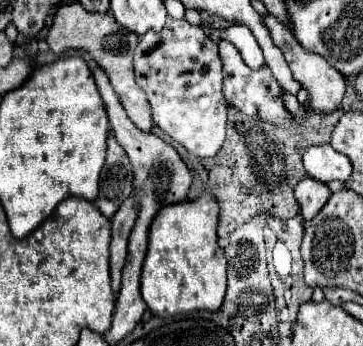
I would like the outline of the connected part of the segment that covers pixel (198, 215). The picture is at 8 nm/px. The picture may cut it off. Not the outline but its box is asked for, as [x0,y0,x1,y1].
[142,194,226,318]

